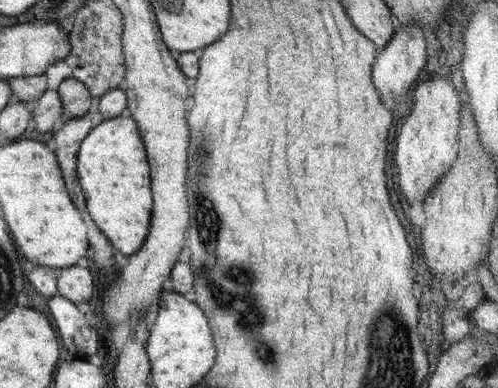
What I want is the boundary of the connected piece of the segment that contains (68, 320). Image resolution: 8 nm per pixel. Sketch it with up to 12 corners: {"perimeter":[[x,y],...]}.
{"perimeter":[[63,296],[49,300],[61,342],[93,356],[99,334],[83,310]]}

